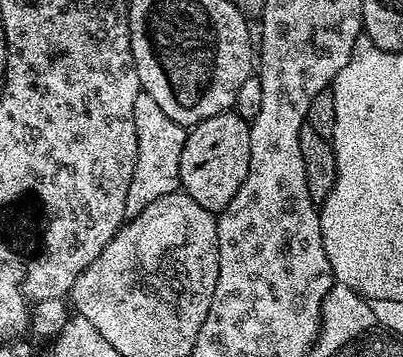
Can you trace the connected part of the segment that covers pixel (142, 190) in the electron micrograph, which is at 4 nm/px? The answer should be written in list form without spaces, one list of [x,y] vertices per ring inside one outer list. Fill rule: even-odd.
[[[139,92],[136,107],[132,109],[132,118],[136,122],[136,170],[132,170],[132,182],[128,182],[128,198],[124,198],[127,217],[140,214],[156,198],[167,196],[180,188],[180,154],[184,150],[187,129],[172,122],[152,94]]]

